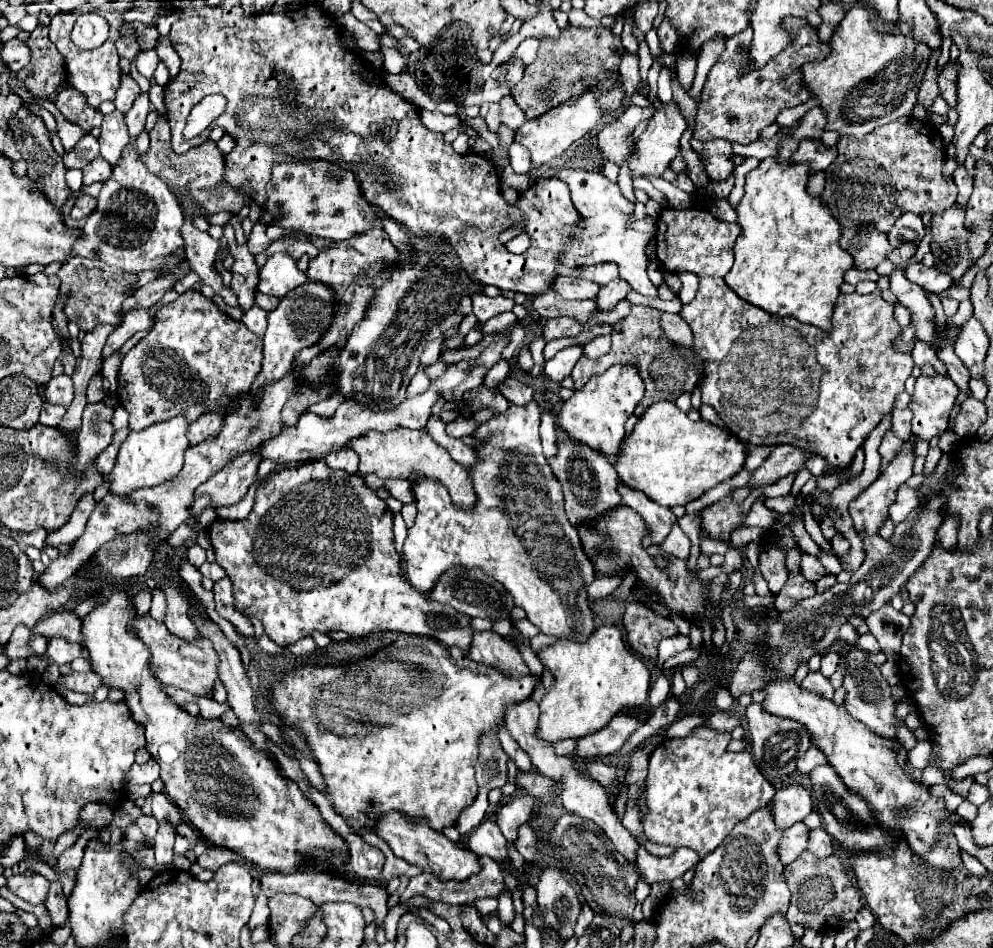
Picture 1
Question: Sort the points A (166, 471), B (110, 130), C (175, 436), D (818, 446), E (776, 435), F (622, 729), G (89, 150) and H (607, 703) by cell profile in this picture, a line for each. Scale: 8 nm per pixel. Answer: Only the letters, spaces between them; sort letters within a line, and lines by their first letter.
A C
B
D E
F
G
H

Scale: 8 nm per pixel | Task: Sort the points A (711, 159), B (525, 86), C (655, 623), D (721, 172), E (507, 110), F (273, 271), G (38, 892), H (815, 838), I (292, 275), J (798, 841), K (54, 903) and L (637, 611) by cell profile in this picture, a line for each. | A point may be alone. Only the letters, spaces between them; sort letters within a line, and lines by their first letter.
A D
B
C L
E
F I
G
H
J
K

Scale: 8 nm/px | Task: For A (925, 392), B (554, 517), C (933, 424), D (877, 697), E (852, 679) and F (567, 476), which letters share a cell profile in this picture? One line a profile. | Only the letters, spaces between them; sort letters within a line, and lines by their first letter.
A C
B
D E
F

